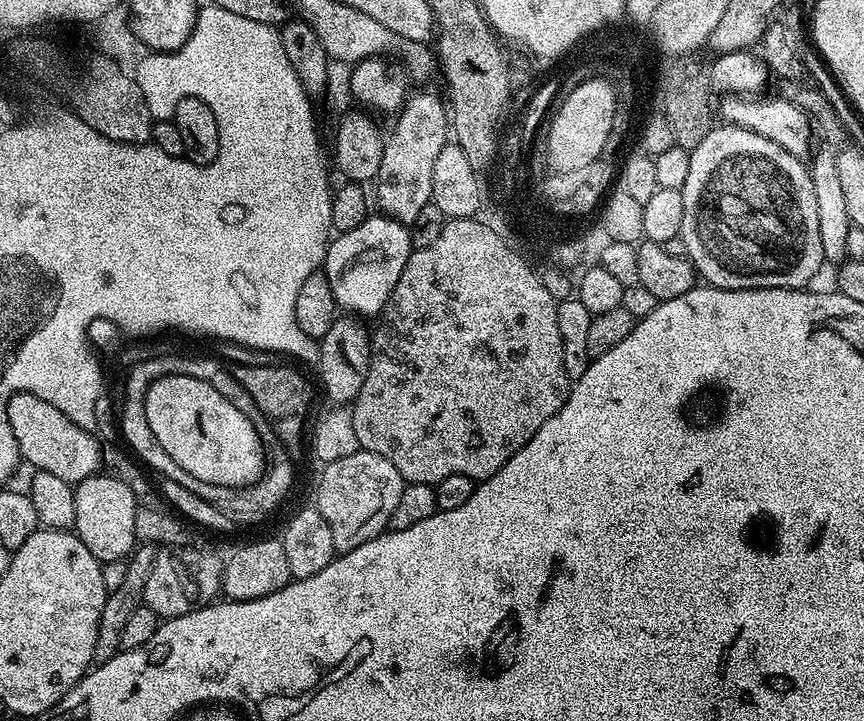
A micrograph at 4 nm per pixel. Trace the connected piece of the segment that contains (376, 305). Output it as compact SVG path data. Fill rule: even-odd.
M370 214L362 226L354 226L354 230L339 233L329 243L322 265L337 309L344 311L345 308L348 311L345 313L360 318L379 317L388 305L394 286L398 286L398 278L402 278L402 270L413 251L411 231L383 214Z

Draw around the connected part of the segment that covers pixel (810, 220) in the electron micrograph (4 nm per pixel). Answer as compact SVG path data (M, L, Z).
M721 123L719 126L713 127L706 138L699 143L698 148L691 151L692 157L690 158L690 174L686 174L686 182L683 186L684 205L686 210L682 213L682 230L680 237L686 242L686 250L688 251L687 257L691 260L692 265L696 267L699 279L707 282L713 288L799 288L803 289L816 276L816 271L826 264L824 259L824 251L822 250L822 234L820 233L820 219L818 218L818 198L814 194L814 186L812 185L812 173L806 167L805 161L794 158L794 154L786 154L786 150L782 150L782 146L778 146L778 142L774 142L770 138L762 138L762 134L756 134L754 130L746 128L739 128L733 124Z

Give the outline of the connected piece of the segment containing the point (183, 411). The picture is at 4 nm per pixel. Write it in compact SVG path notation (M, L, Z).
M170 374L146 391L146 415L154 438L184 470L202 482L243 490L266 472L266 444L246 414L228 402L210 381Z

